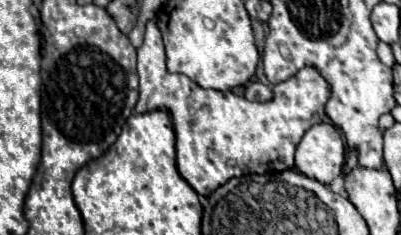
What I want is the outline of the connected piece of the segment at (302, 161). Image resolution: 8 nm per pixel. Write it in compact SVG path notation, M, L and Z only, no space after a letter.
M327 122L309 128L295 152L295 170L321 184L331 184L331 180L341 174L343 162L343 138L339 130Z

